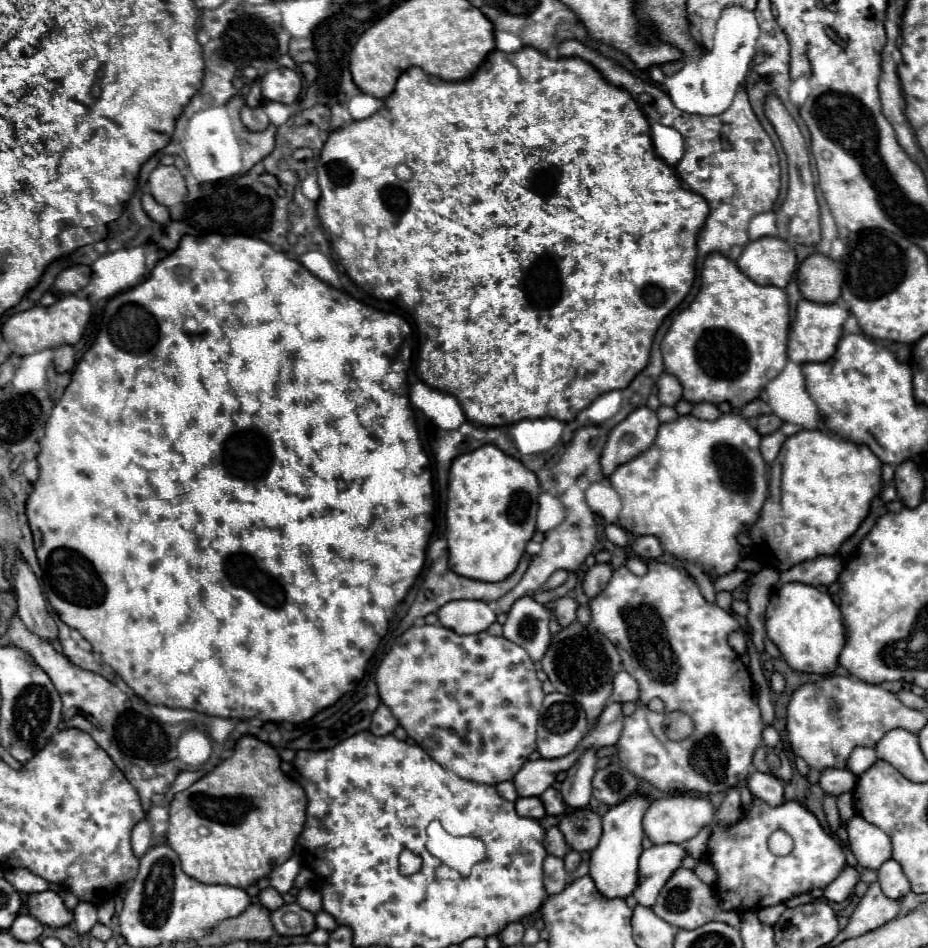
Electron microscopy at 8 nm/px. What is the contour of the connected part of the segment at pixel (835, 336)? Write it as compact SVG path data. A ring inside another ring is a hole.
M801 298L797 304L797 318L792 322L791 332L789 332L787 356L797 364L829 360L829 356L833 356L835 352L837 340L843 336L843 322L847 320L847 316L849 316L849 310L839 302L819 304L819 302Z

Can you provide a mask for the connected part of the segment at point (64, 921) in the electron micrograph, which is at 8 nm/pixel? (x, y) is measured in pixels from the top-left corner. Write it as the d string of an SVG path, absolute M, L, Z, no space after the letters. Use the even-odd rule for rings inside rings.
M53 890L29 894L25 906L33 918L37 918L41 924L51 928L67 926L73 920L73 914L65 908L59 894L55 894Z

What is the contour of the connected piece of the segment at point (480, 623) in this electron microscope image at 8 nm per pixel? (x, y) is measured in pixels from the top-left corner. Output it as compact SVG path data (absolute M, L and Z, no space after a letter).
M455 600L437 610L439 624L457 634L477 634L495 622L495 612L487 602Z

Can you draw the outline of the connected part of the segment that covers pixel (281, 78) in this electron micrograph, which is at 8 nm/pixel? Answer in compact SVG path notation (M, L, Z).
M275 68L261 78L261 94L265 100L295 104L301 92L301 76L297 70Z

